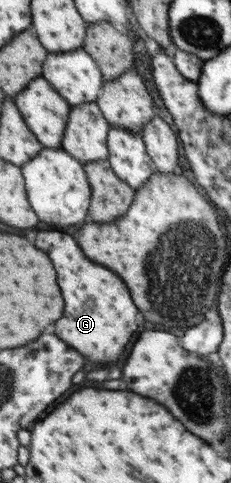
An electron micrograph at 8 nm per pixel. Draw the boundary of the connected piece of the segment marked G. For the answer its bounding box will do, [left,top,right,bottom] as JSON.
[37,232,137,362]

